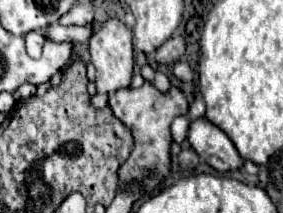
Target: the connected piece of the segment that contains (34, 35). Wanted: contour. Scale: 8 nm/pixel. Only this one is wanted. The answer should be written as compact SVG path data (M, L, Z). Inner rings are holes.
M29 32L27 36L25 36L25 44L27 44L27 54L31 56L31 58L37 58L37 56L41 56L41 46L43 46L43 42L45 42L45 36L41 34L41 32Z

